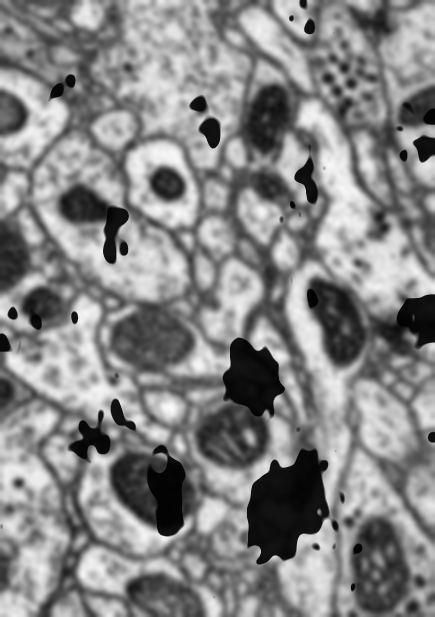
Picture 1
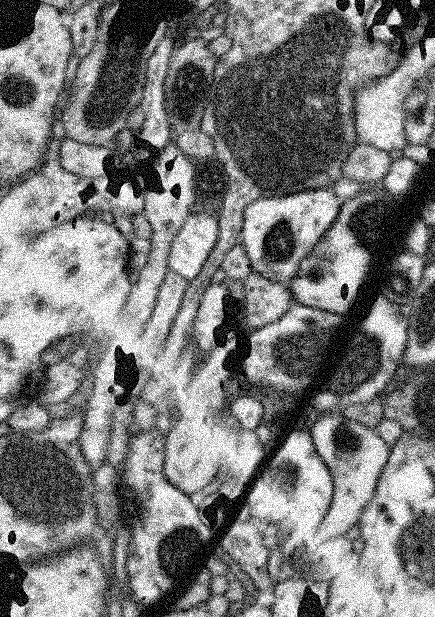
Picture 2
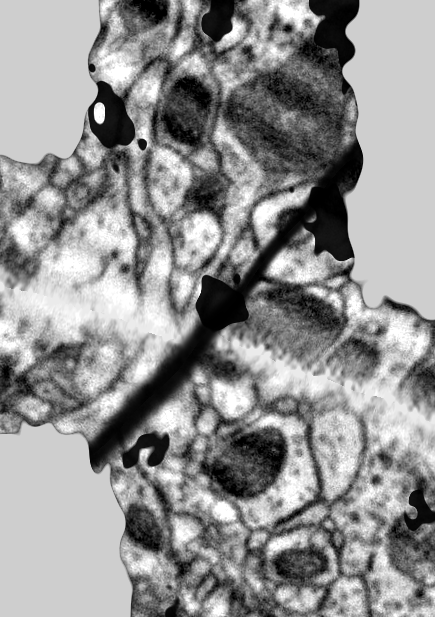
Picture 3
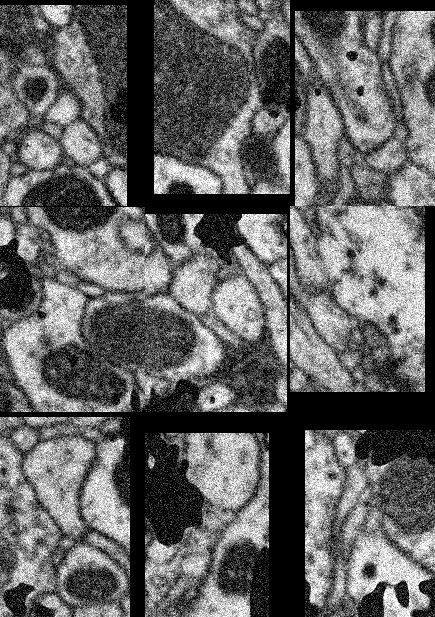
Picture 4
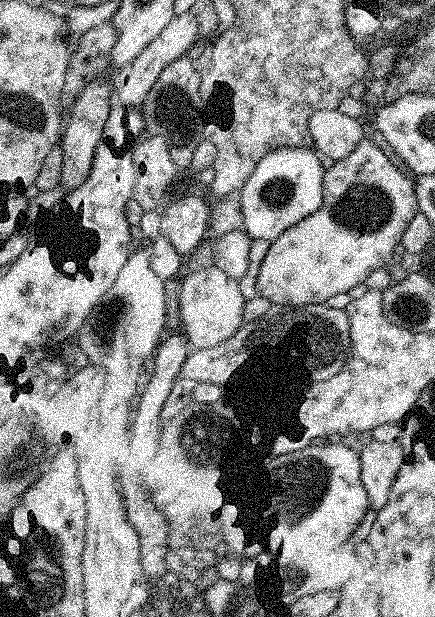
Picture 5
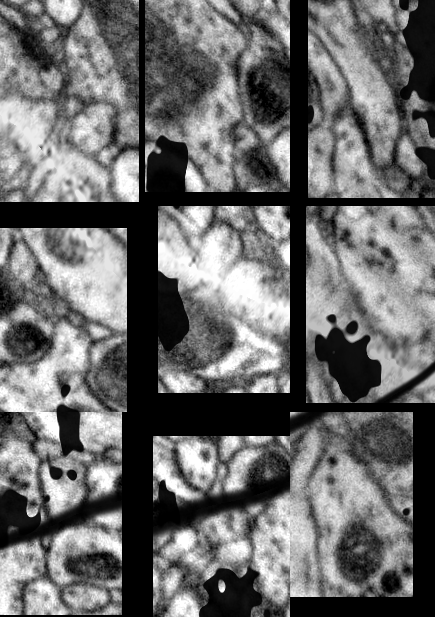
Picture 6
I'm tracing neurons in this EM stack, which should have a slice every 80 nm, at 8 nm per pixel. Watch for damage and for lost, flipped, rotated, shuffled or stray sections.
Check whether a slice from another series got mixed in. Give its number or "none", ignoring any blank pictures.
none

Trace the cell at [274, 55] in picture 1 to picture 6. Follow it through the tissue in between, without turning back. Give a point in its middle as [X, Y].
[335, 94]

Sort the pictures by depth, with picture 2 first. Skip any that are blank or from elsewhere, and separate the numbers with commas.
2, 4, 3, 6, 5, 1

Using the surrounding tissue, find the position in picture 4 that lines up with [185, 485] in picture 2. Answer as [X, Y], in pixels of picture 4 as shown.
[239, 498]

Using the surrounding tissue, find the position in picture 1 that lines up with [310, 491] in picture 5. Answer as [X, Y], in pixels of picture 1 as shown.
[135, 485]

